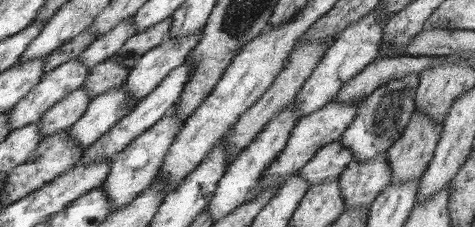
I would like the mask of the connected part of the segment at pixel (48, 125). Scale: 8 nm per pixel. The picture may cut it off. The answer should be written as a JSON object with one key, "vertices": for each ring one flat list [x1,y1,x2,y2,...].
{"vertices":[[81,86,77,91,66,95,65,99,55,104,38,121,41,137,46,139,51,135,55,135,55,133,67,131,67,129,73,127,86,114,91,100,85,86]]}

